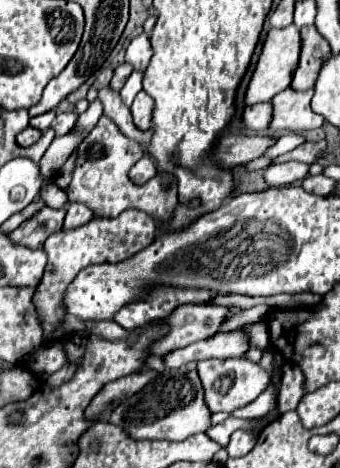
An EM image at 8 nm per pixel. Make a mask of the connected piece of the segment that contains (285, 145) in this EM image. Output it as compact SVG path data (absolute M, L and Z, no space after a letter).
M290 133L290 135L284 135L278 139L278 143L274 147L270 147L266 151L266 157L278 157L278 155L284 155L292 149L296 149L298 145L302 145L306 139L302 135L296 135L296 133Z

